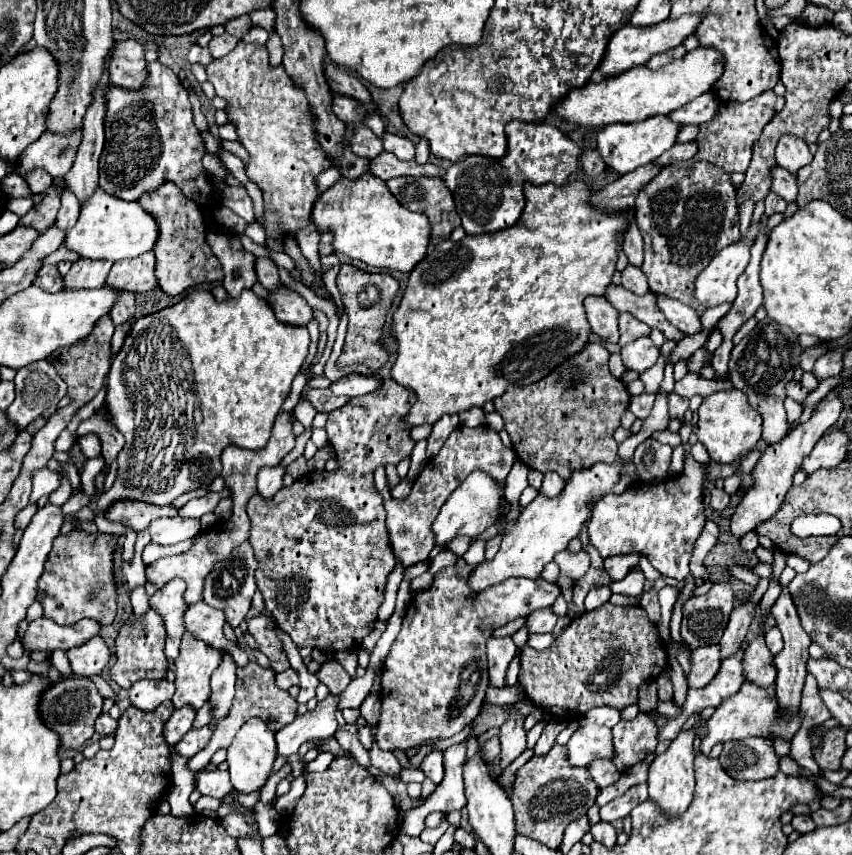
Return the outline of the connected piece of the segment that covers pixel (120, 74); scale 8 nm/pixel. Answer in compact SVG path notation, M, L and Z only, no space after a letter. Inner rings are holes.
M117 41L111 59L111 83L125 91L141 91L147 79L145 47L139 41Z

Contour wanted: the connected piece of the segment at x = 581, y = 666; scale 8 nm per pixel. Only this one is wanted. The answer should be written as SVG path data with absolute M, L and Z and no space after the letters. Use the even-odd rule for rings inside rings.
M605 603L573 619L551 647L543 651L525 647L519 683L539 709L561 721L571 721L593 707L607 705L623 711L627 705L637 703L639 687L649 679L657 679L665 667L665 645L645 609Z

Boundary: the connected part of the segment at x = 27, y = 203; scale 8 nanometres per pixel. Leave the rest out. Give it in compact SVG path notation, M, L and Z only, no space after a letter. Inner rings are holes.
M11 199L11 201L7 203L7 209L13 211L13 213L17 213L19 217L25 217L25 213L27 213L31 207L33 207L33 201L31 201L31 199Z

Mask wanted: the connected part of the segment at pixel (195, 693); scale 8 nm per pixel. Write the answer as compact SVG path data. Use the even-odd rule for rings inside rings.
M191 633L183 635L179 657L175 659L175 695L173 703L175 707L191 705L195 709L201 709L203 703L211 695L209 679L221 663L221 651L207 645L205 641L193 637Z

